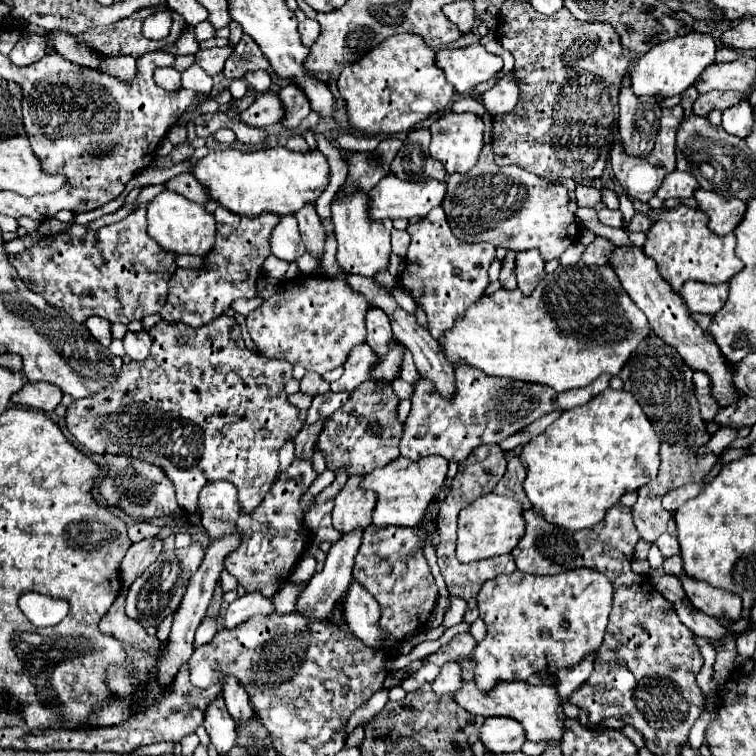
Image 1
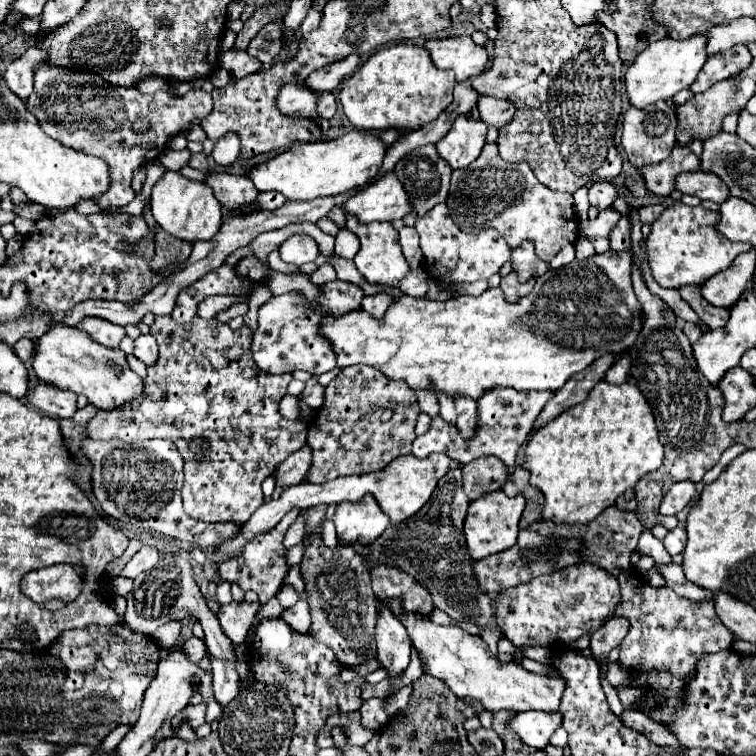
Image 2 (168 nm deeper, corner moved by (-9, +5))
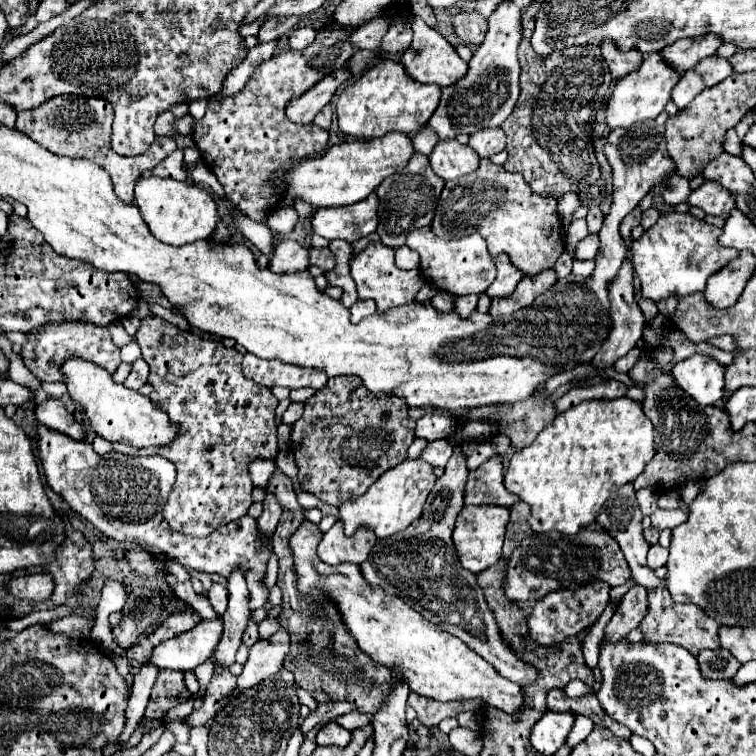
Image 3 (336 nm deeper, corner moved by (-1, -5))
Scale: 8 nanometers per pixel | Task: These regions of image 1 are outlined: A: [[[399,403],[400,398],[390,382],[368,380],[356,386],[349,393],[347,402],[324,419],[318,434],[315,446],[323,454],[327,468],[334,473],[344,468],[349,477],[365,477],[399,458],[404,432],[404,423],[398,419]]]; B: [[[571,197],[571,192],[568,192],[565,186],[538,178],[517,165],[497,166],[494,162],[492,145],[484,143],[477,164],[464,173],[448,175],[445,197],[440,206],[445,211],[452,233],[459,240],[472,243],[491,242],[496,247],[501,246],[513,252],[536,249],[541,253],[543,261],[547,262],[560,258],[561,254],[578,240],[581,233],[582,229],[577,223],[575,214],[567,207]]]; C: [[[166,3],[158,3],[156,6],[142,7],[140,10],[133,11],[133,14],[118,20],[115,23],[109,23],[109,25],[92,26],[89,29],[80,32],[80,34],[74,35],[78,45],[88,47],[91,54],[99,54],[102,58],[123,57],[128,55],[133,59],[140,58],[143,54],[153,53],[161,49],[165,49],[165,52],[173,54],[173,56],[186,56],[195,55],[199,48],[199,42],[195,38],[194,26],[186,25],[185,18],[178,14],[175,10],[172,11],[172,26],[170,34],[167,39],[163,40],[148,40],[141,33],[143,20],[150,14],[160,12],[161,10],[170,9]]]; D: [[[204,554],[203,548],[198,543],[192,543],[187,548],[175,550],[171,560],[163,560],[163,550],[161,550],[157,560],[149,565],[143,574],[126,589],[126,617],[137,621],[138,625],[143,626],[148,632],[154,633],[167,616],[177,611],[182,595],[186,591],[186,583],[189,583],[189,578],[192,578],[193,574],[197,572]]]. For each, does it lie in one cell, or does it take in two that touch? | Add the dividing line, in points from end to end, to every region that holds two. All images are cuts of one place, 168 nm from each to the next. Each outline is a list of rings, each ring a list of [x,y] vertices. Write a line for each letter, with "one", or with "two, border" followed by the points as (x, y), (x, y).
A: one
B: one
C: two, border (186, 25), (176, 39), (170, 44), (166, 44), (164, 48)
D: one

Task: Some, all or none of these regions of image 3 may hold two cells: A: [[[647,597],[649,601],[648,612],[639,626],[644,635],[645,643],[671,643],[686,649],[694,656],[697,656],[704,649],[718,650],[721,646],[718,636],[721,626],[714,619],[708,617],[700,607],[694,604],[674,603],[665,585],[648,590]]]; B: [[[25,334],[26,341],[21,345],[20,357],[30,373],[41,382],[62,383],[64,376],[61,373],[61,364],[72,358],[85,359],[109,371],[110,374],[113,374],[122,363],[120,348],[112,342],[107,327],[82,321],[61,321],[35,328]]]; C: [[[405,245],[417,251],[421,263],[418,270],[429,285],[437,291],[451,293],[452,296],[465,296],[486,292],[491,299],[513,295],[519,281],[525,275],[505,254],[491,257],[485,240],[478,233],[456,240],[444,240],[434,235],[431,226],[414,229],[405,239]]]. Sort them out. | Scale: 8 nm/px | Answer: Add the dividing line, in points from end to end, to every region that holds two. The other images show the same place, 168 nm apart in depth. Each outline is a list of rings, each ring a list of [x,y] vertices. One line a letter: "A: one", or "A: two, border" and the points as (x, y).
A: one
B: one
C: two, border (493, 257), (492, 262), (496, 273), (485, 291)

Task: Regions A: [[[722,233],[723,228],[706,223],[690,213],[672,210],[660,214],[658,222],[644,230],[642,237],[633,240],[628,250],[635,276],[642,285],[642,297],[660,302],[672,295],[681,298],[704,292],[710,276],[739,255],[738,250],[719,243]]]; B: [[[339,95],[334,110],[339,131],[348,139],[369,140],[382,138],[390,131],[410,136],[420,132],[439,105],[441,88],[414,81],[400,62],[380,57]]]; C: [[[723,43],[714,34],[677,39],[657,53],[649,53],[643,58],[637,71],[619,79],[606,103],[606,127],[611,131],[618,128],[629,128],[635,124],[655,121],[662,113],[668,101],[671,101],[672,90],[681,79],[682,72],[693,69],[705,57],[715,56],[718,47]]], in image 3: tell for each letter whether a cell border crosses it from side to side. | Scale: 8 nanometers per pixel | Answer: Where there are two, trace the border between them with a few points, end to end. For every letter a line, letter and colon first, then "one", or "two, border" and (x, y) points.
A: one
B: one
C: two, border (659, 52), (658, 54), (680, 74)

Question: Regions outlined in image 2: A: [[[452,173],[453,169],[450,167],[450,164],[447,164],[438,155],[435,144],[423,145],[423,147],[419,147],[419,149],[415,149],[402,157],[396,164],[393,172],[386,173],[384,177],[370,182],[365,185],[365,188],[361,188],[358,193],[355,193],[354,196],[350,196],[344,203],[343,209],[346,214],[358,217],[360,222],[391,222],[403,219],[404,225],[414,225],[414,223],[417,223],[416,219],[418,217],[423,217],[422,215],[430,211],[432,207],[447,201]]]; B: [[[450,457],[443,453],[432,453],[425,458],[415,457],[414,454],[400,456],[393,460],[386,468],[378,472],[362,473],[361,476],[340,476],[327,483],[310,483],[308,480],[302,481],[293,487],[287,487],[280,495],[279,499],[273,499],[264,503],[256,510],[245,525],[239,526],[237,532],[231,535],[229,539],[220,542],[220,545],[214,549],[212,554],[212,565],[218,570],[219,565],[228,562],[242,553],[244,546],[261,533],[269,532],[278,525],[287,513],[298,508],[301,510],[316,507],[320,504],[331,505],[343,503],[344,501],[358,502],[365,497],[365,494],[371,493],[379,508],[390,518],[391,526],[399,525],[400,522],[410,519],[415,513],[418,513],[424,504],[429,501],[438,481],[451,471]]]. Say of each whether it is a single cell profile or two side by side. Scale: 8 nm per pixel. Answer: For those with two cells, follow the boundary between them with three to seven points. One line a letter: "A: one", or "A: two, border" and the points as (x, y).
A: two, border (393, 172), (409, 195), (414, 206), (404, 219)
B: one

